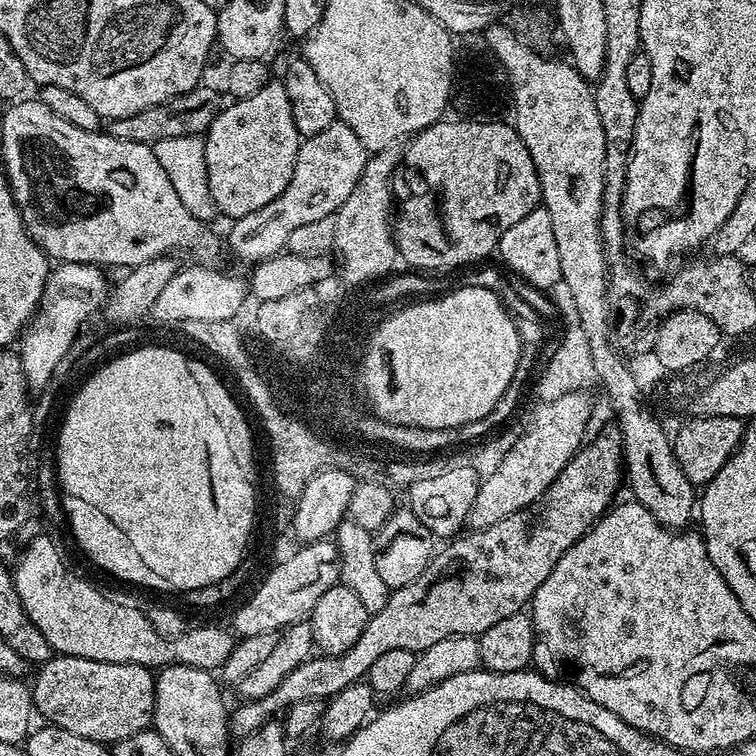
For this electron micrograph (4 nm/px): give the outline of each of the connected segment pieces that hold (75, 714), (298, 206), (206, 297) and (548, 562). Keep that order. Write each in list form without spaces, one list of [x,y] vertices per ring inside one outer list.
[[[56,654],[39,665],[37,672],[36,681],[30,684],[35,711],[55,727],[70,730],[70,734],[111,746],[152,724],[156,698],[151,668]]]
[[[339,122],[322,130],[322,134],[307,137],[298,150],[290,186],[286,186],[286,190],[282,190],[282,194],[270,202],[270,206],[262,206],[262,210],[254,210],[254,214],[235,221],[228,240],[226,236],[227,247],[229,244],[233,254],[245,260],[248,266],[285,251],[288,236],[294,234],[300,224],[310,222],[319,215],[333,215],[342,202],[346,202],[350,190],[358,186],[358,178],[362,176],[369,155],[358,134],[354,134],[350,126]]]
[[[196,262],[193,268],[178,270],[170,282],[166,282],[166,290],[158,294],[154,317],[160,322],[181,324],[186,320],[231,320],[233,321],[244,304],[246,284],[234,274],[219,272],[216,266],[205,266]]]
[[[619,431],[600,432],[589,439],[568,465],[545,490],[540,508],[540,520],[531,524],[523,511],[506,517],[492,526],[468,530],[449,539],[444,549],[437,551],[413,584],[393,588],[382,610],[369,615],[368,625],[350,650],[337,656],[313,655],[302,666],[290,670],[282,682],[266,698],[244,700],[230,712],[230,732],[233,737],[252,736],[269,720],[279,717],[292,704],[302,699],[325,701],[336,696],[346,686],[363,681],[370,666],[386,650],[425,652],[434,642],[447,636],[479,636],[490,626],[510,618],[510,614],[525,611],[532,595],[550,578],[550,570],[578,542],[593,524],[613,507],[616,491],[622,488],[622,457],[624,446]]]

